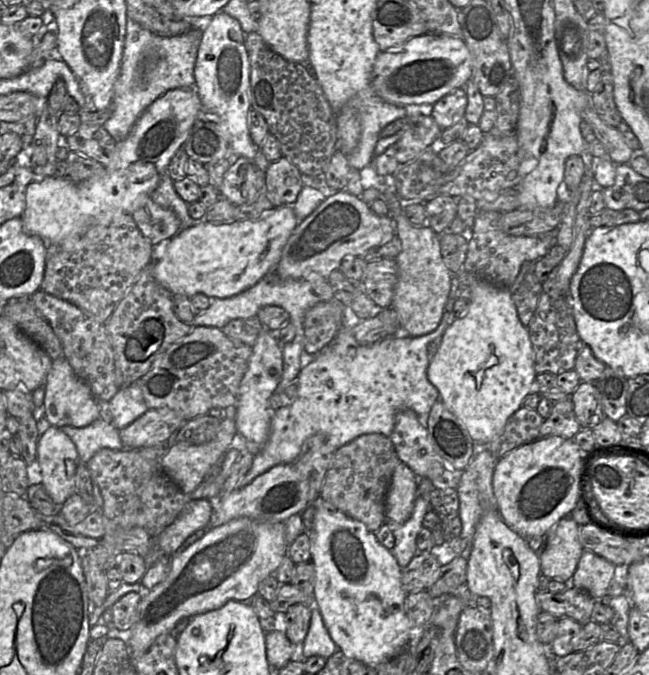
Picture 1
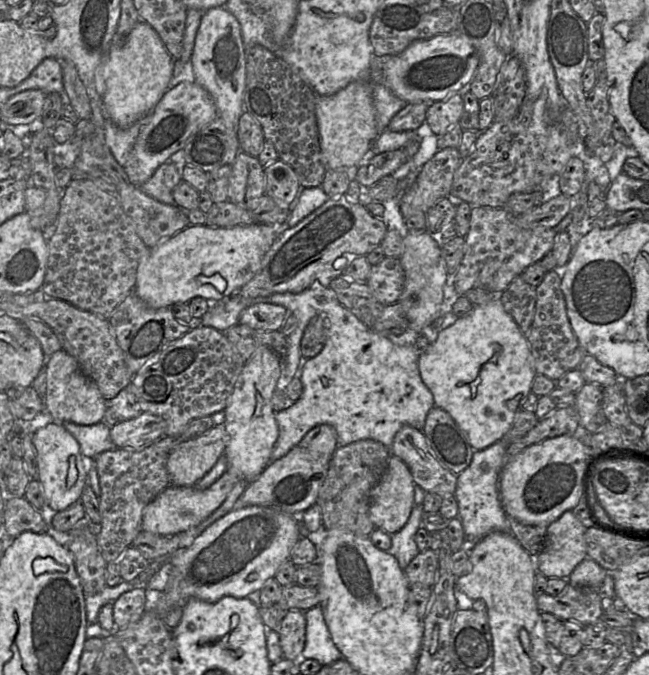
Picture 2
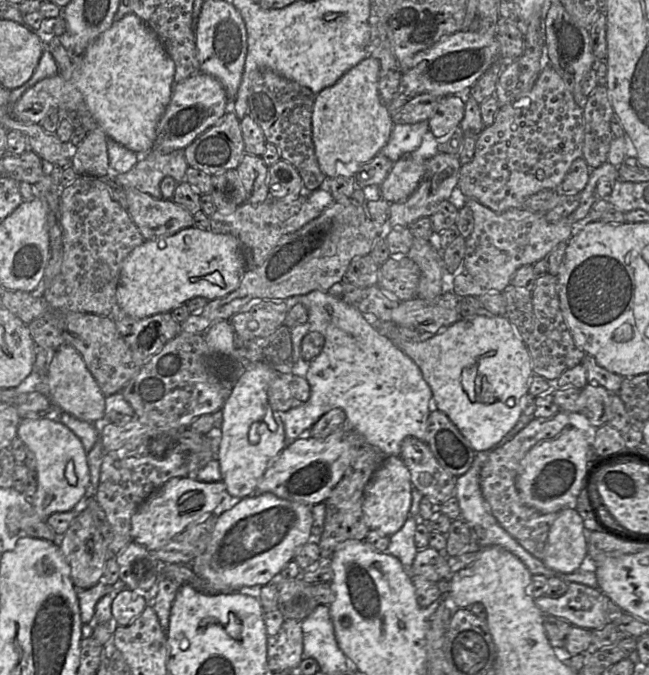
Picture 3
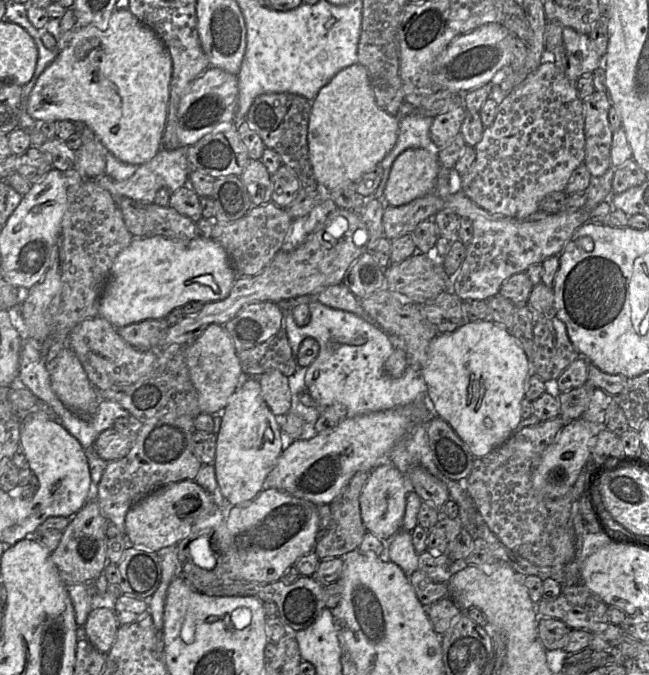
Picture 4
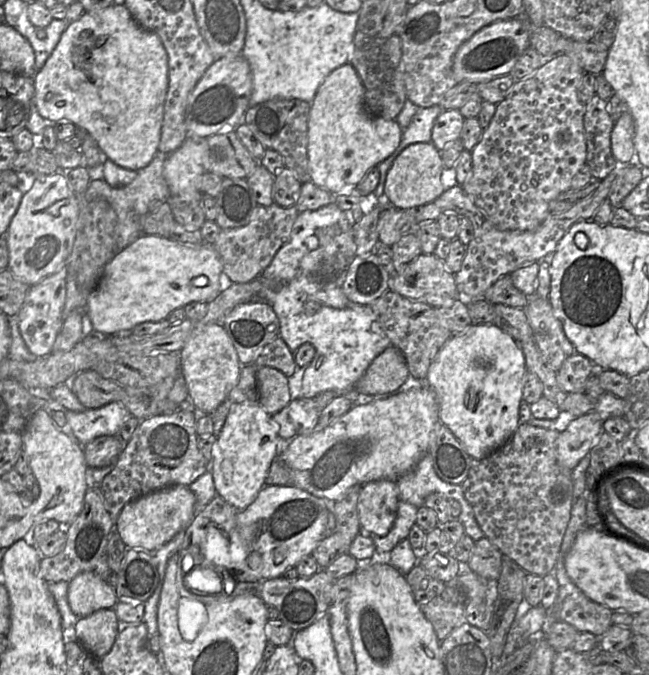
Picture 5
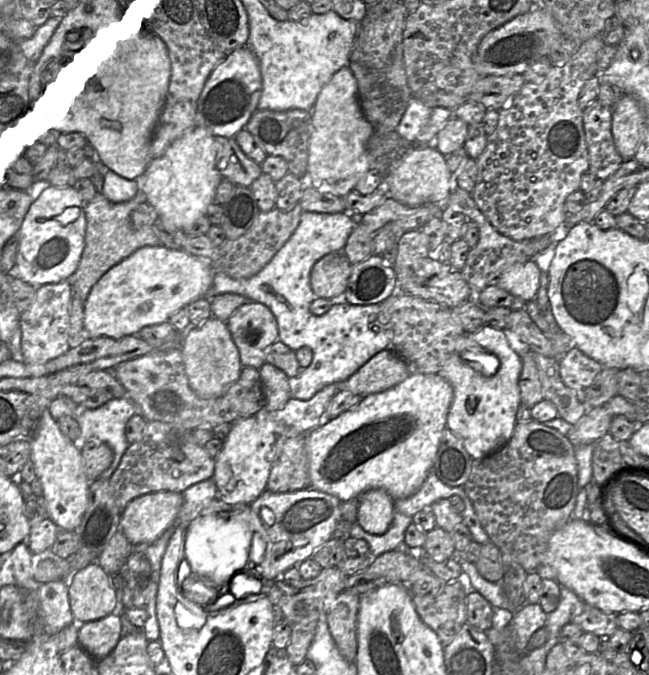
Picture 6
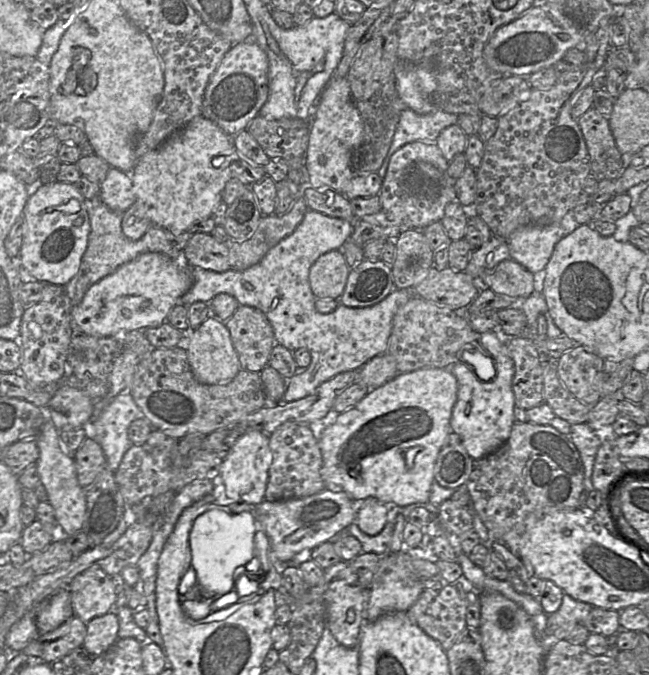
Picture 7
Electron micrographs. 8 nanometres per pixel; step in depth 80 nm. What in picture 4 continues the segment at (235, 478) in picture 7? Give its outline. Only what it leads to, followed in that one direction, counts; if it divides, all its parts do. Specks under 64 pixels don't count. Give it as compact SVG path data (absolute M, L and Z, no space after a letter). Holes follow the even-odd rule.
M243 376L237 390L224 408L216 442L213 465L218 483L218 497L231 506L252 501L263 490L265 480L283 451L277 417L265 403L258 377Z

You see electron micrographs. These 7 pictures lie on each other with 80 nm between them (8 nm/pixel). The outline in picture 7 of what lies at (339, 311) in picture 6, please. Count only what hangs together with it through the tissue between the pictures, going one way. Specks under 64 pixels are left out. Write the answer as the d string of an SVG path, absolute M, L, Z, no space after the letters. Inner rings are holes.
M308 209L303 220L289 236L272 247L259 263L246 270L216 272L189 265L193 285L182 296L181 304L189 306L198 301L209 303L216 295L226 293L233 296L240 305L250 306L262 311L273 328L276 343L292 352L301 348L307 349L311 355L310 364L305 369L298 369L297 367L296 373L286 380L285 393L280 402L293 402L302 399L312 394L320 384L335 375L358 370L373 357L387 353L393 317L402 305L415 296L414 289L394 289L382 301L370 307L352 308L340 303L331 313L322 314L316 310L316 297L309 283L310 268L321 255L332 250L342 250L352 231L353 225L351 222Z

